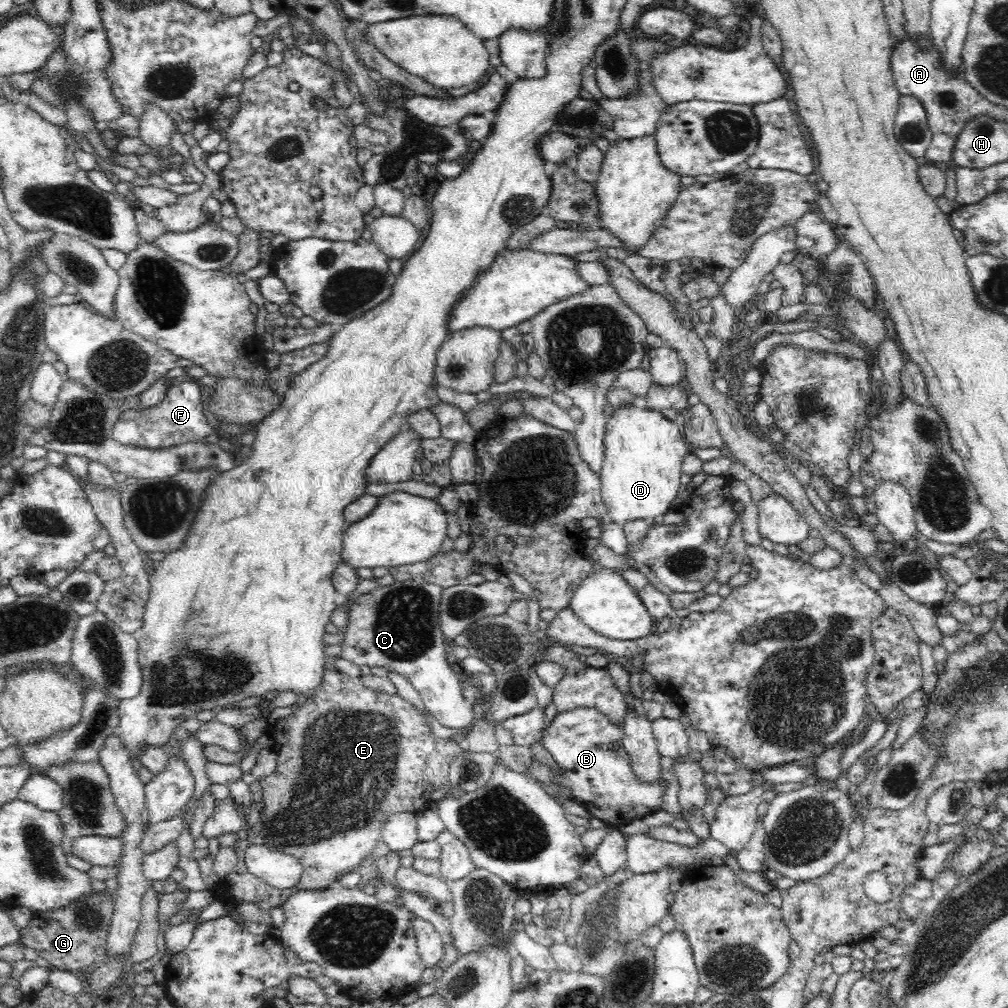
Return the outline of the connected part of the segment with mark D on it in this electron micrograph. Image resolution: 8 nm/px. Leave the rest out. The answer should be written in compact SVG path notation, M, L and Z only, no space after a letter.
M626 404L619 408L614 407L614 414L607 419L604 446L605 459L599 475L602 497L608 511L606 520L622 528L625 523L635 521L662 525L664 516L672 510L672 501L680 490L683 458L691 452L691 446L684 440L680 428L656 410Z

